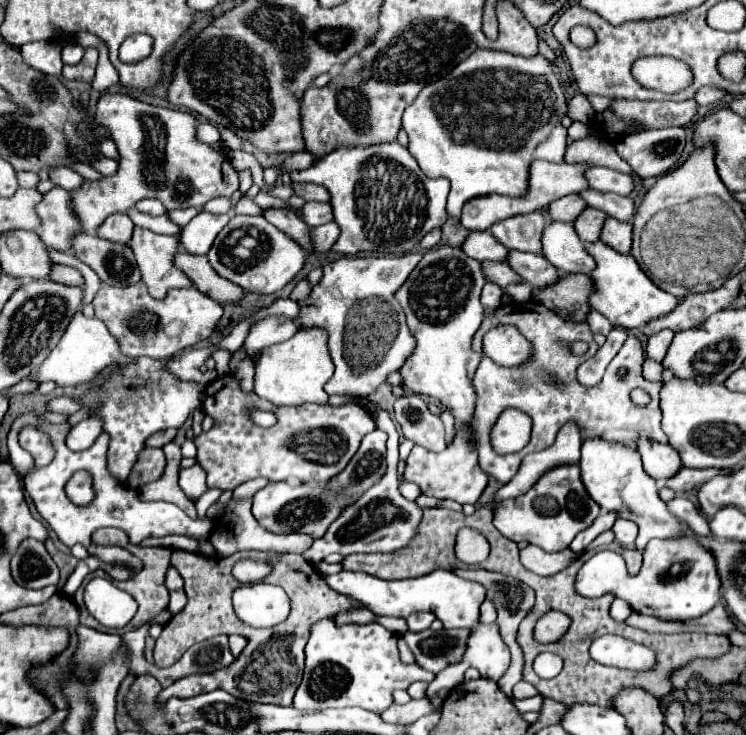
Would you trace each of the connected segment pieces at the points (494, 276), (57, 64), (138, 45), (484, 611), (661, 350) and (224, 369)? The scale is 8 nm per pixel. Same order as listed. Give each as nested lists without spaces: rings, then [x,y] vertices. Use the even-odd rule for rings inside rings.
[[[481,262],[481,270],[485,276],[485,282],[493,282],[493,284],[501,284],[501,288],[505,288],[507,284],[513,282],[521,282],[521,278],[509,268],[507,262]]]
[[[31,42],[21,46],[21,56],[27,66],[37,68],[45,76],[61,78],[63,62],[61,58],[55,58],[55,44],[51,42]]]
[[[133,34],[121,44],[119,58],[121,58],[121,62],[143,60],[145,56],[151,54],[151,46],[153,46],[153,40],[147,34]]]
[[[485,600],[483,606],[481,606],[481,620],[483,622],[495,622],[495,618],[497,618],[495,602],[493,600]]]
[[[671,330],[655,332],[655,334],[647,340],[647,348],[645,348],[647,358],[653,358],[653,360],[661,362],[663,356],[665,356],[665,352],[667,352],[667,348],[669,348],[669,344],[671,344],[671,340],[673,340],[674,334]]]
[[[219,348],[219,350],[213,352],[213,360],[215,360],[215,364],[217,364],[217,372],[219,372],[219,376],[229,374],[229,358],[231,358],[231,354],[225,352],[223,348]]]

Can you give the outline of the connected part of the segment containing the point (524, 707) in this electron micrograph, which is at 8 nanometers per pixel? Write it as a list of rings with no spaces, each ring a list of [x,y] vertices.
[[[533,696],[533,698],[523,698],[523,700],[511,698],[511,702],[515,704],[515,708],[517,708],[519,712],[539,712],[541,700],[543,700],[543,696]]]

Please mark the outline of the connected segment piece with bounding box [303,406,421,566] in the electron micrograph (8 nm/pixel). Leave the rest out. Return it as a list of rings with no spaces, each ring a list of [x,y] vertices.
[[[373,406],[371,414],[373,414],[377,428],[387,432],[387,436],[389,436],[389,440],[387,440],[387,472],[377,484],[373,484],[367,492],[363,492],[359,496],[359,500],[353,500],[349,506],[345,506],[341,510],[339,518],[329,526],[325,536],[313,540],[311,548],[307,548],[303,552],[303,558],[313,566],[317,566],[325,556],[329,556],[333,552],[337,552],[341,556],[349,556],[355,552],[393,552],[397,548],[403,548],[415,536],[421,508],[415,502],[405,500],[399,492],[399,482],[397,482],[397,464],[399,464],[397,438],[399,436],[397,436],[395,424],[393,424],[389,412],[381,406]]]

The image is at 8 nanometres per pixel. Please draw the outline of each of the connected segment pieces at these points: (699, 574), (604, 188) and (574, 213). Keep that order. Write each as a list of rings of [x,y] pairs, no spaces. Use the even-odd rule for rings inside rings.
[[[653,540],[643,550],[643,566],[636,576],[629,576],[625,560],[617,552],[597,552],[579,570],[575,588],[579,594],[597,598],[607,592],[621,598],[639,614],[651,614],[667,620],[689,620],[709,612],[719,598],[719,576],[711,552],[695,540]]]
[[[593,166],[585,170],[585,180],[597,192],[613,192],[619,196],[627,196],[633,190],[633,180],[629,174],[621,174],[611,168]]]
[[[569,194],[563,196],[547,206],[547,220],[563,220],[563,222],[575,222],[575,218],[581,214],[581,210],[587,204],[583,204],[581,196]]]

